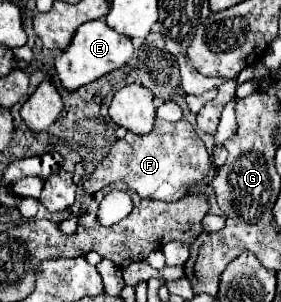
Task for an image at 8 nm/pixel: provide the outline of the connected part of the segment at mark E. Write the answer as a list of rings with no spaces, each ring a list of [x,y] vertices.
[[[96,19],[96,21],[84,23],[76,29],[68,49],[64,49],[64,53],[60,57],[56,57],[54,67],[60,77],[62,87],[72,93],[72,91],[80,89],[82,85],[88,85],[114,69],[120,69],[132,57],[132,53],[134,53],[134,47],[132,47],[130,39],[124,39],[124,35],[116,35],[116,31],[106,27],[104,19]]]

